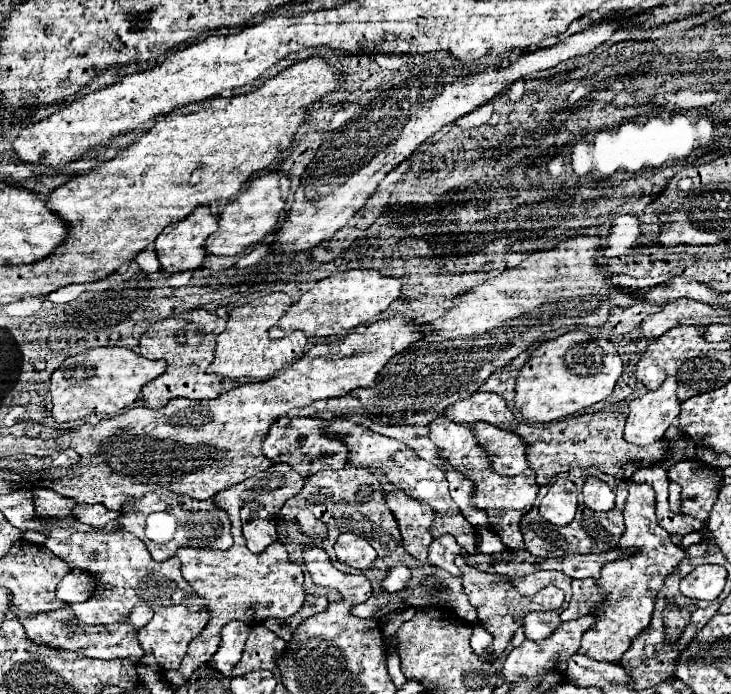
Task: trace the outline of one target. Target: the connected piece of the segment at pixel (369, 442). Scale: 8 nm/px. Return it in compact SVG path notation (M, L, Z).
M333 422L327 432L331 436L339 436L347 442L349 446L349 462L353 466L365 466L365 468L379 468L381 472L385 472L387 480L393 482L397 488L401 488L405 494L409 494L411 498L419 500L419 502L427 502L433 512L435 512L435 526L433 526L433 538L439 538L443 532L449 532L455 536L455 540L459 542L459 546L467 552L467 554L477 554L477 528L471 526L465 516L461 514L461 510L455 506L455 502L449 496L449 484L445 480L445 474L441 468L425 462L423 458L419 458L415 454L415 450L411 450L407 444L397 442L393 438L375 434L359 424L353 422Z

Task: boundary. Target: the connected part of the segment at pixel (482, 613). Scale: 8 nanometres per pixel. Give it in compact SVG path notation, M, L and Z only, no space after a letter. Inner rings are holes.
M463 555L457 556L455 563L461 572L463 572L463 592L467 594L469 602L477 608L479 612L479 624L491 632L495 638L493 638L493 646L491 646L491 652L493 652L493 660L505 650L507 642L513 638L515 630L521 626L523 622L523 616L527 612L533 612L533 610L541 610L541 612L549 612L549 610L557 610L563 606L563 590L559 590L557 586L547 586L543 590L539 590L535 596L519 596L513 588L511 588L511 582L505 578L505 576L499 576L499 574L485 574L485 572L479 572L475 566L469 566L465 564Z

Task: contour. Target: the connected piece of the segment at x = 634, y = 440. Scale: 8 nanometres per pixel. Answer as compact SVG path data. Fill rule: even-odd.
M667 378L659 390L643 392L629 402L625 438L635 446L647 446L663 440L665 430L679 416L679 400L675 396L675 378Z

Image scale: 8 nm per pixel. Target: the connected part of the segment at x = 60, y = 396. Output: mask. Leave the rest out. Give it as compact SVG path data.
M93 348L83 354L67 358L51 378L51 402L55 422L73 422L89 414L115 416L129 408L139 396L141 388L161 376L167 368L165 360L147 360L127 348Z

